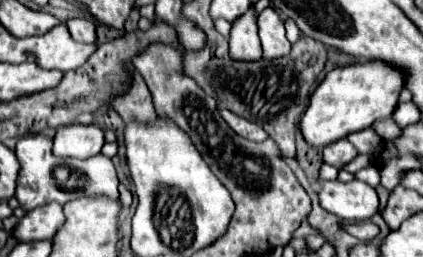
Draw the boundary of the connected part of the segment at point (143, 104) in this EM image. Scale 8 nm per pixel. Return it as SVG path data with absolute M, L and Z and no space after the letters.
M132 70L132 74L136 74L136 82L132 84L132 90L128 94L124 94L124 98L116 98L116 102L112 102L112 106L124 118L124 122L128 122L128 120L142 122L142 124L154 122L156 110L152 106L150 90L138 72Z

